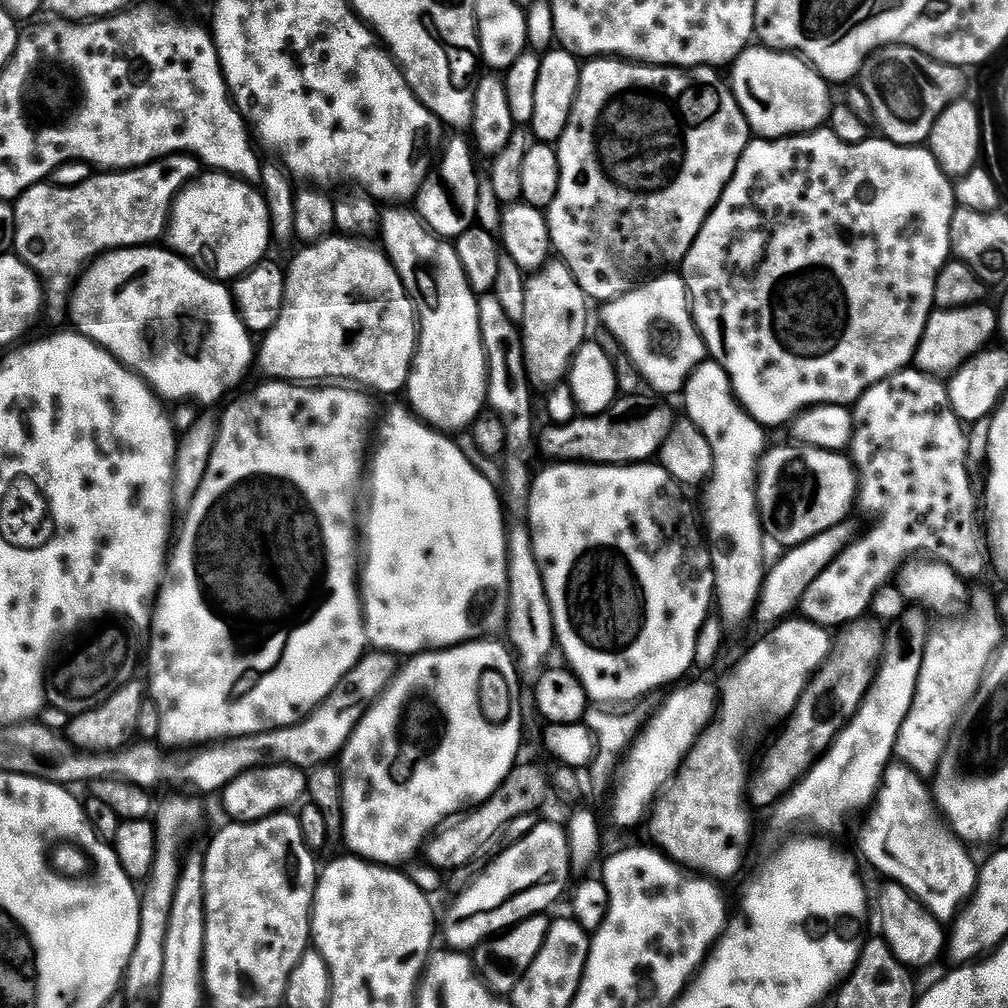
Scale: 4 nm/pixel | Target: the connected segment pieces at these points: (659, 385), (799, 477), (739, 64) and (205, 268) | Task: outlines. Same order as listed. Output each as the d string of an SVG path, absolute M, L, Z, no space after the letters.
M660 274L649 279L641 288L625 291L623 296L616 300L609 300L603 305L600 312L600 320L605 329L621 346L628 351L628 357L634 362L634 366L640 372L641 377L656 392L664 396L672 396L683 393L684 384L692 371L704 363L706 349L700 331L696 329L696 319L692 317L692 301L688 295L688 287L680 274Z
M791 447L765 451L758 473L762 527L788 550L845 523L848 511L858 500L858 473L847 455L821 448Z
M749 46L731 65L730 71L734 98L748 120L749 129L757 137L783 140L785 136L799 136L825 127L834 107L834 100L828 97L829 81L799 55Z
M205 171L176 197L166 236L172 239L171 251L183 256L204 275L221 282L235 281L237 276L243 276L267 257L264 255L268 252L268 240L273 239L272 223L268 221L267 199L253 185L237 180L226 172Z

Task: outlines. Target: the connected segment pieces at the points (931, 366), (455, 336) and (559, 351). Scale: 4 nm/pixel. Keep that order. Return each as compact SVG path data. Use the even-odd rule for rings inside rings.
M981 302L970 308L946 308L933 311L928 325L916 348L914 364L919 371L928 372L937 378L947 377L972 359L977 352L985 351L988 339L998 332L997 309L987 308Z
M385 207L378 229L379 239L384 239L383 251L415 300L418 313L420 339L406 385L407 403L425 424L445 434L456 434L485 411L488 398L488 359L478 322L480 301L462 270L455 247L437 236L420 219L419 211L409 208Z
M559 258L553 259L527 277L522 339L524 341L524 364L528 367L528 376L533 385L555 386L569 375L576 351L586 342L587 336L584 335L588 332L588 307L590 307L590 301L584 295L582 286L578 286L572 271Z

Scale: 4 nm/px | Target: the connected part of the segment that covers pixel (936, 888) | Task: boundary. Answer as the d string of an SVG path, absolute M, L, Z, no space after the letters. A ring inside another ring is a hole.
M927 792L924 800L914 800L914 796L910 800L877 799L875 808L860 842L865 858L882 875L888 876L884 878L907 888L917 900L921 900L937 920L955 921L976 895L978 864L972 861L967 852L969 849L955 835L940 832L932 817L933 793Z

